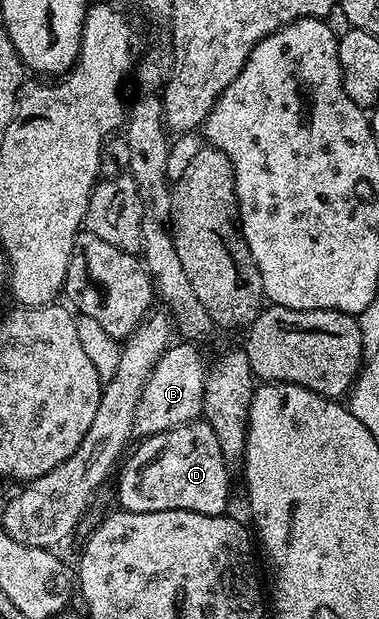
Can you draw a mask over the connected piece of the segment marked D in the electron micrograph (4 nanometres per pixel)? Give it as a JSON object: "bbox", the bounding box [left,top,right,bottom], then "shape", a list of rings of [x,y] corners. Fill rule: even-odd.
{"bbox":[117,420,229,516],"shape":[[[192,420],[190,424],[140,439],[138,443],[135,453],[133,448],[117,472],[118,507],[122,511],[189,510],[210,516],[221,516],[228,511],[229,469],[223,460],[217,434],[213,434],[206,420]]]}

